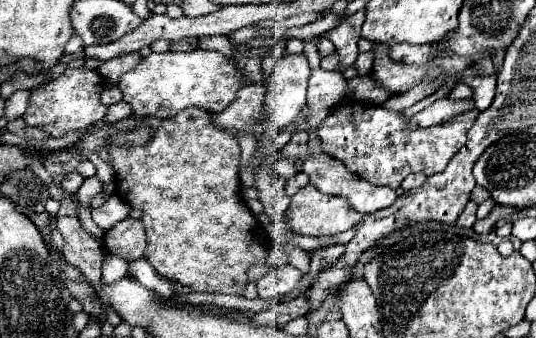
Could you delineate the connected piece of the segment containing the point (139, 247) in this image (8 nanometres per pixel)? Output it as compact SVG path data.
M126 217L118 221L114 227L110 227L104 235L104 247L110 253L122 255L126 261L134 261L138 257L144 257L146 247L146 233L140 219Z

